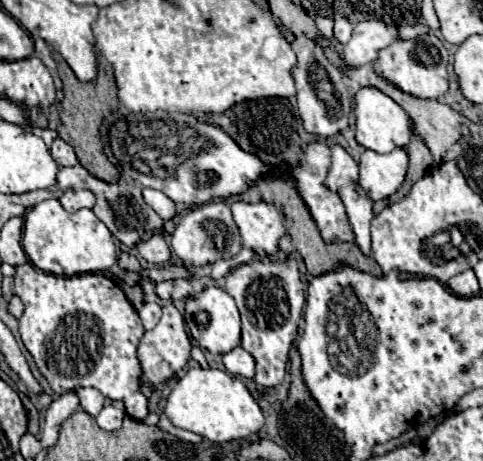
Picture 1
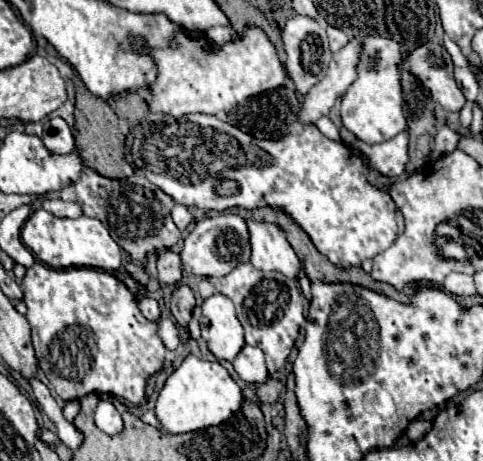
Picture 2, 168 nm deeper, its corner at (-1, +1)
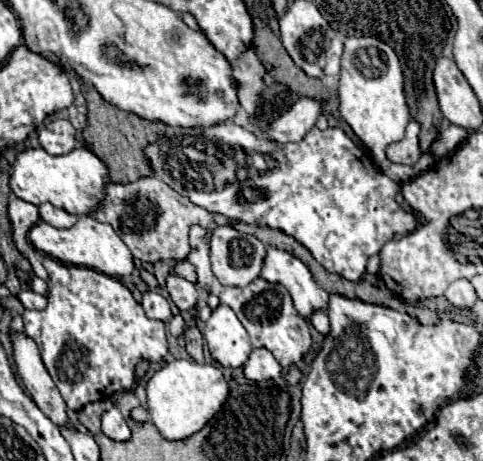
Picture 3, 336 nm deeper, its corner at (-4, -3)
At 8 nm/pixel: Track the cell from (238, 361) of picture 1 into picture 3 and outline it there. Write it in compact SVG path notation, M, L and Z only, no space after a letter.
M254 348L248 362L244 364L244 376L252 382L262 382L262 380L270 380L270 378L278 378L280 376L280 364L274 360L272 352L264 350L264 348Z

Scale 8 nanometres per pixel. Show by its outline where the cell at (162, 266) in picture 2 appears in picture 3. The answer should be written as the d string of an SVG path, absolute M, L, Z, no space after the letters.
M170 272L168 278L166 278L166 288L168 288L168 294L170 294L172 302L180 310L190 310L190 308L196 306L196 298L198 298L196 286L192 282L188 282L186 278Z

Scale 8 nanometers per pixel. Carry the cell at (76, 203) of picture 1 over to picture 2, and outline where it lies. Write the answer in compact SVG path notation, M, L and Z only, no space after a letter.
M59 198L45 200L43 208L49 210L57 218L79 218L83 214L77 202L65 202L65 200L59 200Z

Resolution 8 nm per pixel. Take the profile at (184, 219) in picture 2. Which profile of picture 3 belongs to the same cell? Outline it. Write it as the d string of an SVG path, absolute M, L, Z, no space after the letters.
M192 226L190 228L190 254L188 260L196 266L198 272L198 286L208 290L210 294L218 296L222 304L228 304L238 320L242 322L242 326L246 328L252 346L260 346L266 348L274 354L274 358L280 362L282 368L288 368L292 364L296 364L298 360L302 360L302 356L310 350L310 332L308 332L308 324L306 320L296 312L292 298L288 294L288 290L282 284L270 284L262 278L252 280L248 286L238 288L238 286L222 286L216 276L210 270L210 262L208 262L208 240L206 240L206 230L202 226Z

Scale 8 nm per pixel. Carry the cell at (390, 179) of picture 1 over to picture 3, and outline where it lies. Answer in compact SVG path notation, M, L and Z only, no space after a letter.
M412 120L406 128L406 136L404 140L400 142L394 142L392 146L388 146L386 150L386 156L390 162L394 164L406 164L406 166L412 166L418 156L420 156L420 148L418 148L418 132L420 132L420 126Z

